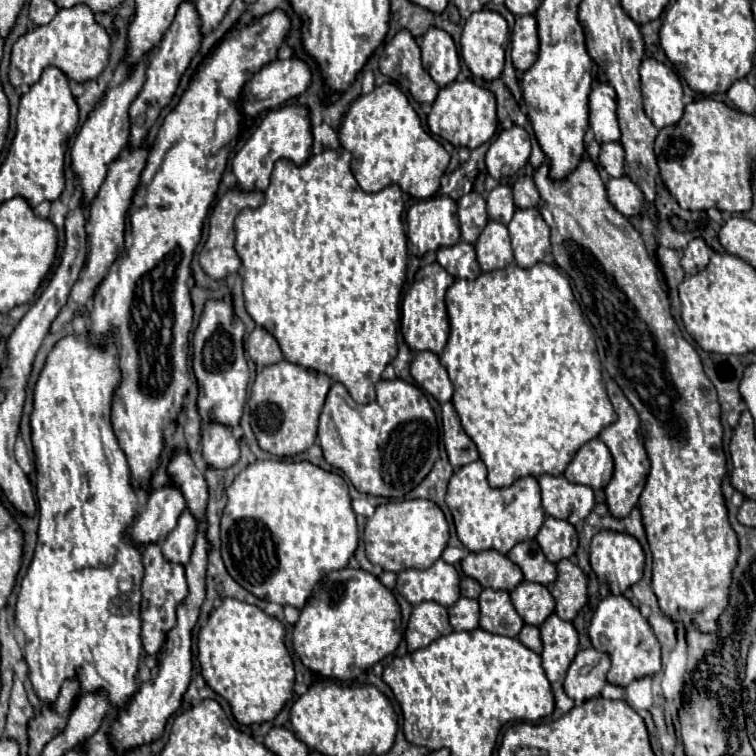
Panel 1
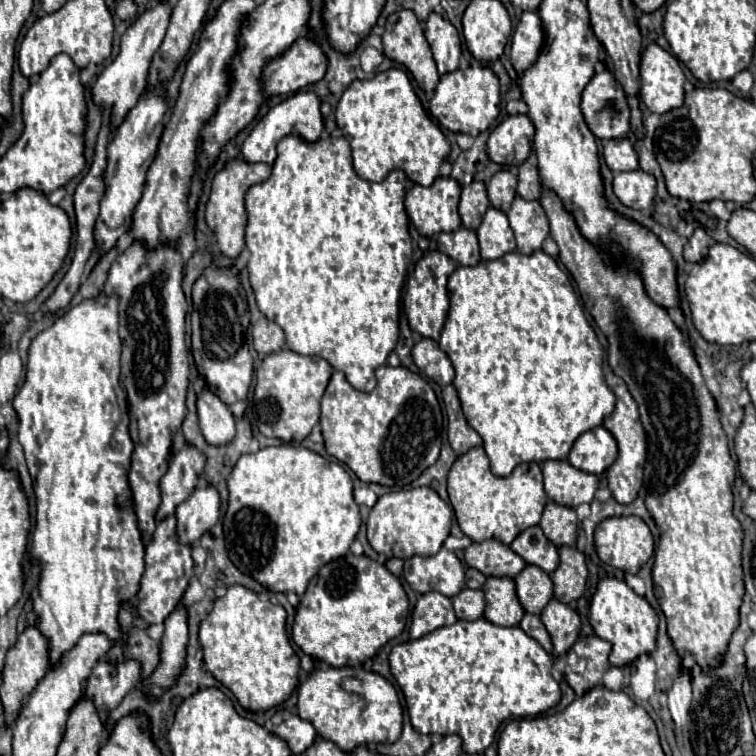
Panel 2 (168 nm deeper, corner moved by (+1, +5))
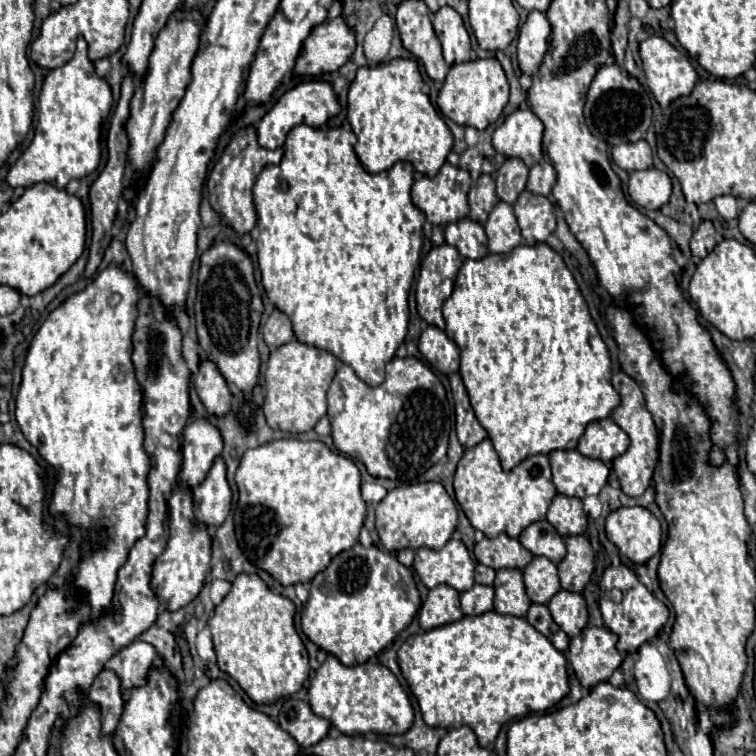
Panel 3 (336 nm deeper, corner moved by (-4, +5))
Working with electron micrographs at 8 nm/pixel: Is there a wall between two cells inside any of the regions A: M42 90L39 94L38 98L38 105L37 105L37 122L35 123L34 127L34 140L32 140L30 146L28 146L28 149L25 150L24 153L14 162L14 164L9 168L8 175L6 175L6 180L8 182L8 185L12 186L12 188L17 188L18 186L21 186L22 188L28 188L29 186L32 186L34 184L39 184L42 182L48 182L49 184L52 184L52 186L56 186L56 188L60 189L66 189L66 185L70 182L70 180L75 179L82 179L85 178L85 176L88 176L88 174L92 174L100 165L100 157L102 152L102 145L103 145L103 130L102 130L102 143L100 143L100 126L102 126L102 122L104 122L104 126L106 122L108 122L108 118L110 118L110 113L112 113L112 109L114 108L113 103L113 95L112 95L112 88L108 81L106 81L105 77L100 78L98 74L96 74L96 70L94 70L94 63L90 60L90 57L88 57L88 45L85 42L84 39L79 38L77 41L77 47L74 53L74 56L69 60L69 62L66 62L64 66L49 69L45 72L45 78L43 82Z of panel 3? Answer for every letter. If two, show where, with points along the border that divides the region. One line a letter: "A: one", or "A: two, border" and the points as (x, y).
A: one

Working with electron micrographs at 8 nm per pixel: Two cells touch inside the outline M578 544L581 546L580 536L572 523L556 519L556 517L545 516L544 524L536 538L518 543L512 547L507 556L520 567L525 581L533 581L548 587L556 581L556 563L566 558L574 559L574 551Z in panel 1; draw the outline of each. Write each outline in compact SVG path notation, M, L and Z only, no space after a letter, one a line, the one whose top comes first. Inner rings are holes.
M545 516L535 539L548 561L554 564L562 559L574 559L576 547L581 546L579 533L572 523L550 516Z
M535 538L518 543L507 556L520 567L525 581L533 581L547 587L556 581L556 564L548 561Z

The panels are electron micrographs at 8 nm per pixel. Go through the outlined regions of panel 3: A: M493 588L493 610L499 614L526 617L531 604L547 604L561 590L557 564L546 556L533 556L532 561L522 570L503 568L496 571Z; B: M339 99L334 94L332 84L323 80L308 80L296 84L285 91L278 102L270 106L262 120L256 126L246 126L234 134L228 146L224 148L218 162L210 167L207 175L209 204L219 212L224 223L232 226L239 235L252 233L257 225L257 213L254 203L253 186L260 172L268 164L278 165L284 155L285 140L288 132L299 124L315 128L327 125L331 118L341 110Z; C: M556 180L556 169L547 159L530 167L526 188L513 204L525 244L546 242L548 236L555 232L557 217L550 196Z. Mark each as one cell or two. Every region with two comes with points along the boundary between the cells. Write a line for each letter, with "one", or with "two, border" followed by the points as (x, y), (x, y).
A: two, border (522, 570), (525, 591), (532, 603)
B: two, border (257, 125), (257, 141), (263, 147), (268, 149), (282, 147)
C: two, border (525, 189), (537, 193), (549, 197)

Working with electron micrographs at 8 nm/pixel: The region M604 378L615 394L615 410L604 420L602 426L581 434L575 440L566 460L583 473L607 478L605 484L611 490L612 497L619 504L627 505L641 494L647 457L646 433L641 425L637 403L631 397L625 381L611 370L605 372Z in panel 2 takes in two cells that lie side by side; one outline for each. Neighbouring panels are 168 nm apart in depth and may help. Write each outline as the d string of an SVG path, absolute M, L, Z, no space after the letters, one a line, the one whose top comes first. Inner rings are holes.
M611 370L605 372L604 378L607 386L615 394L616 406L613 414L604 420L603 427L611 432L618 446L617 458L606 471L604 479L607 478L605 484L611 490L612 497L619 504L627 505L641 494L647 457L646 433L641 425L637 403L631 397L625 381Z
M602 426L581 434L566 459L571 466L598 478L605 476L618 455L618 446L611 432Z

